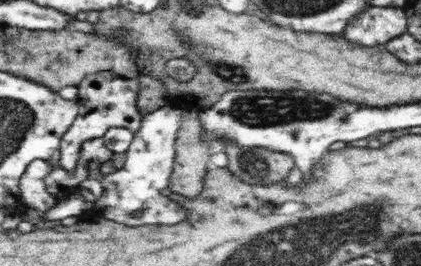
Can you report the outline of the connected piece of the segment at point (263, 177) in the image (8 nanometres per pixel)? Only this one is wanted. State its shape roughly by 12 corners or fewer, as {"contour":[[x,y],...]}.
{"contour":[[219,142],[228,168],[251,185],[283,181],[294,167],[285,153]]}

